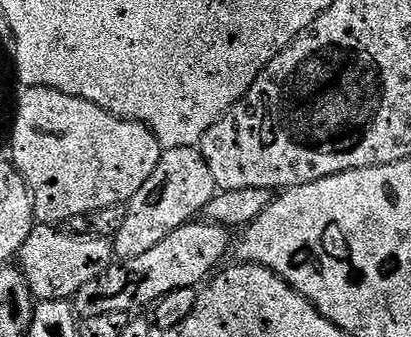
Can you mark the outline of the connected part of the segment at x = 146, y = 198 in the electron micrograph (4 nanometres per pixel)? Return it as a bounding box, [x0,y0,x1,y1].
[112,147,219,260]

